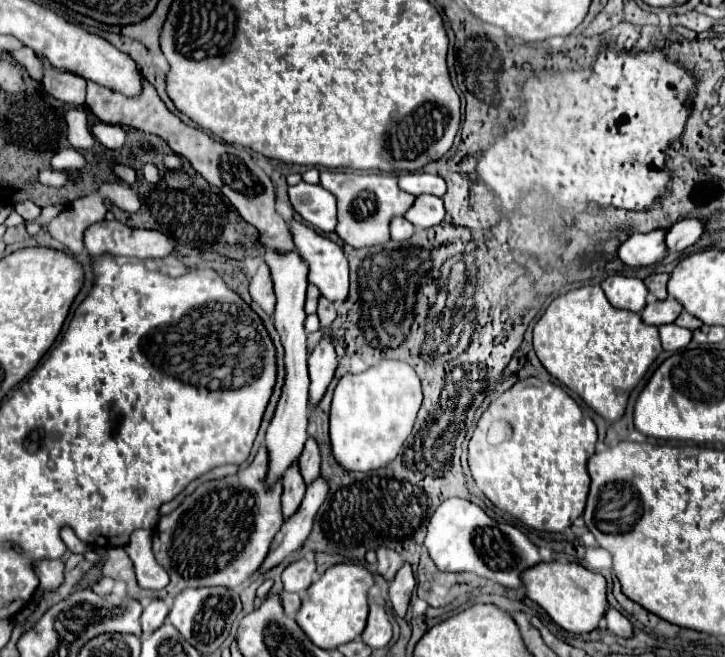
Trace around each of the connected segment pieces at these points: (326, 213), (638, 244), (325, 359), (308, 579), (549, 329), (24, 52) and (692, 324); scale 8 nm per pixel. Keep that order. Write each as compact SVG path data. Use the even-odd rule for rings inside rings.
M301 181L289 187L289 199L295 211L307 223L315 225L323 233L335 231L337 205L335 205L335 197L327 189L323 189L321 185L311 185Z
M655 229L645 235L631 235L619 247L619 259L631 267L647 267L663 261L667 255L665 235L667 229Z
M323 335L323 339L317 343L313 353L309 355L309 375L311 375L311 387L309 387L309 405L317 405L323 397L327 385L331 383L337 369L337 353L333 347L333 341L329 335Z
M297 559L283 571L283 585L285 591L291 593L303 593L311 583L315 575L315 563L307 559Z
M585 285L553 299L533 329L533 347L549 373L609 423L623 417L629 393L661 353L657 327L643 323L633 311L611 307L599 285Z
M23 47L23 49L19 49L19 51L15 51L15 53L11 53L13 57L15 57L15 61L17 63L21 63L27 71L29 71L29 75L35 79L35 81L41 81L41 77L43 77L43 73L41 73L41 65L39 65L39 59L35 57L35 53L29 49L29 47Z
M683 311L683 313L681 313L681 317L677 317L675 325L679 325L679 327L685 327L685 329L691 329L691 331L695 331L695 329L699 329L701 321L699 321L697 317L689 315L687 311Z

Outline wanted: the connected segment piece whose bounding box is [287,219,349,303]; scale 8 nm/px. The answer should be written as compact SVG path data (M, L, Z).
M289 219L287 225L289 225L291 235L293 235L295 251L301 255L301 259L309 267L309 275L307 275L309 283L313 283L321 291L321 295L327 297L329 301L343 303L347 299L347 293L349 293L349 265L347 265L347 259L343 255L343 249L337 243L333 243L331 239L315 233L311 227L307 227L301 221Z

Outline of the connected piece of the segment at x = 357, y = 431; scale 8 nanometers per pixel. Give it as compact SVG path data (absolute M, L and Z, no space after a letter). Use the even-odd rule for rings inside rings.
M383 359L357 375L343 375L331 403L331 447L347 471L373 471L387 465L409 437L423 403L421 381L405 361Z

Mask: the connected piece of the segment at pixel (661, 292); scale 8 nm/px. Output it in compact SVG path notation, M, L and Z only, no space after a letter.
M655 273L655 275L649 275L645 279L645 285L647 285L651 295L655 295L657 299L665 299L667 297L667 289L665 289L667 281L669 281L667 273Z

